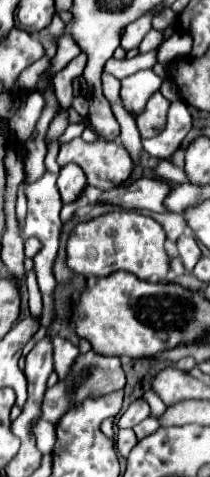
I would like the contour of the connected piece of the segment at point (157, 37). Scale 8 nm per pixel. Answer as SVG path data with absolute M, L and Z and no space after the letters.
M149 30L147 32L147 36L143 38L143 42L141 42L141 46L139 46L139 52L141 54L145 54L145 52L149 52L149 50L155 50L155 48L159 48L161 44L163 44L163 40L165 40L165 34L163 34L163 30Z

